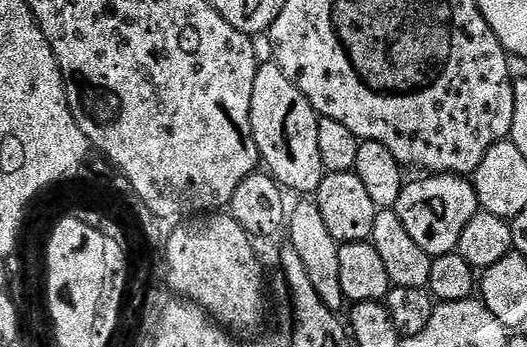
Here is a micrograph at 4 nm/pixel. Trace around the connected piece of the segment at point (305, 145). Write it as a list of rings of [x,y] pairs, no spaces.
[[[275,62],[268,63],[258,67],[255,90],[251,94],[251,130],[264,167],[282,189],[290,193],[316,193],[327,174],[323,158],[319,158],[319,117],[311,102],[293,85],[291,78],[283,74],[280,66]]]

